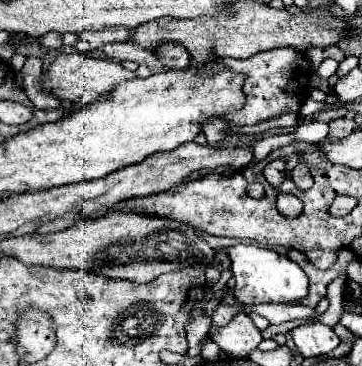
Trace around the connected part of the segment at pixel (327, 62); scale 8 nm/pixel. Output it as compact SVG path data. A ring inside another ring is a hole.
M324 59L324 61L320 63L320 67L314 69L314 73L320 75L320 77L324 77L324 79L330 79L330 77L336 73L336 69L338 69L338 61L334 61L334 59Z

